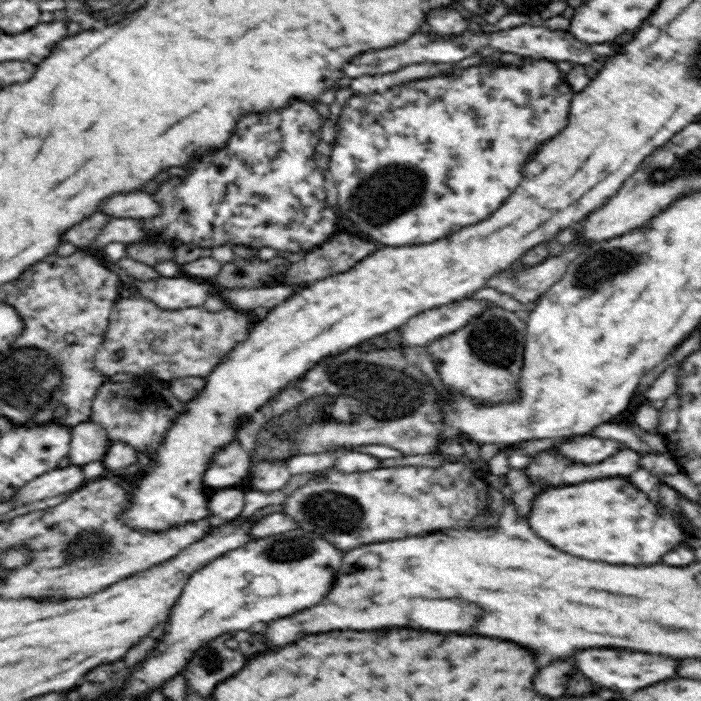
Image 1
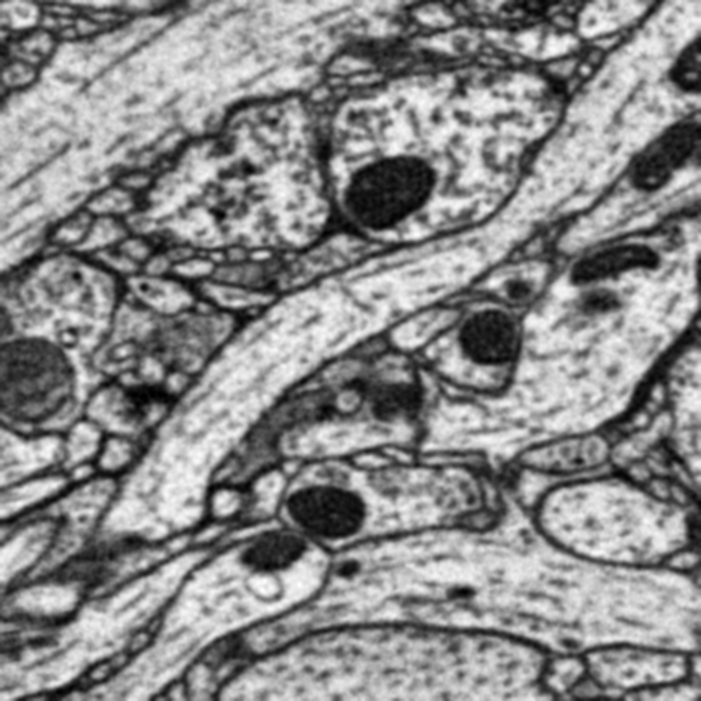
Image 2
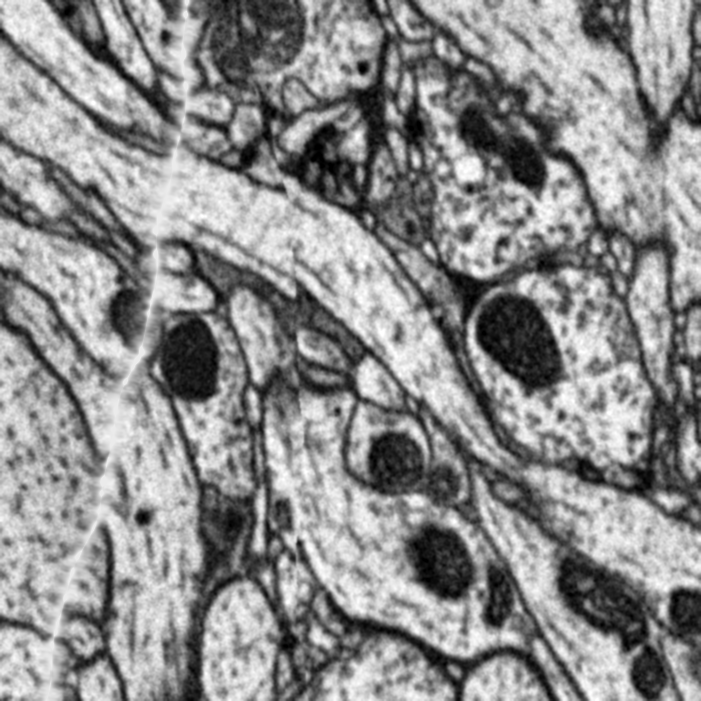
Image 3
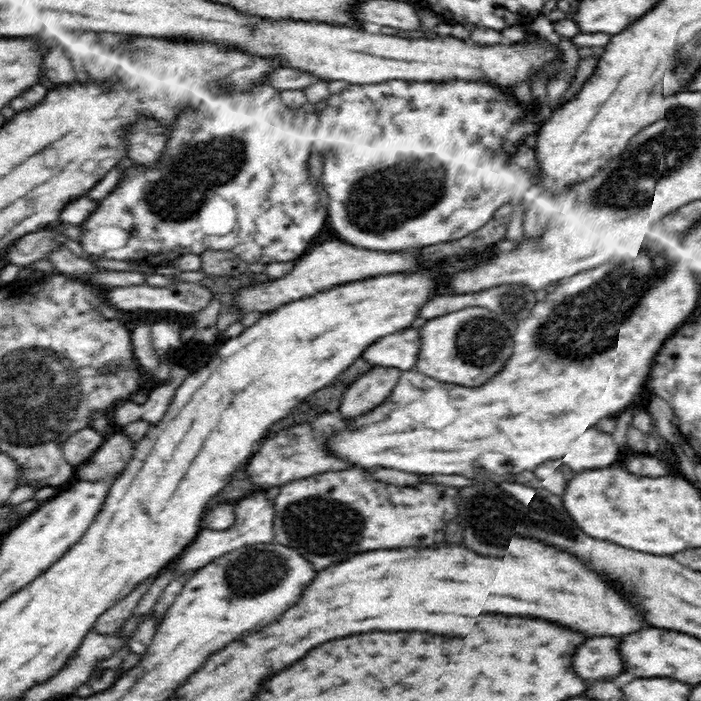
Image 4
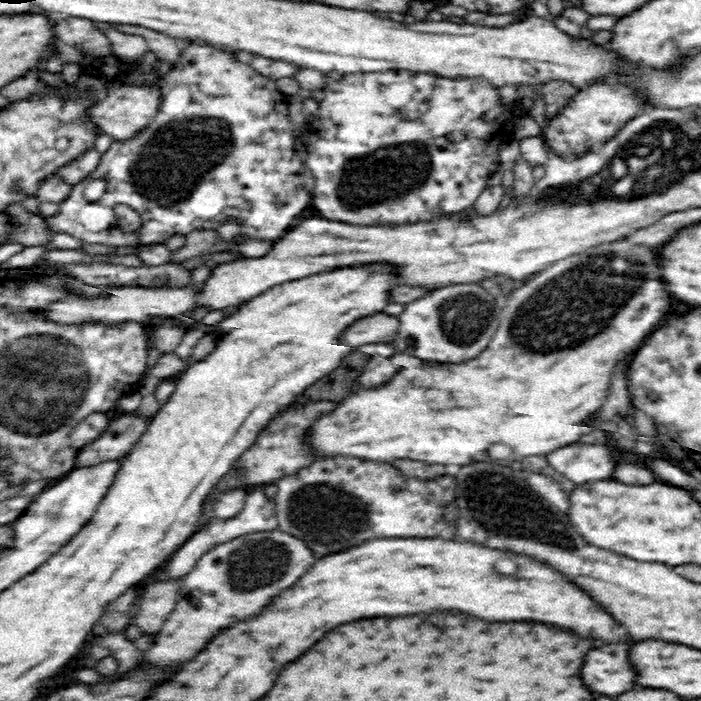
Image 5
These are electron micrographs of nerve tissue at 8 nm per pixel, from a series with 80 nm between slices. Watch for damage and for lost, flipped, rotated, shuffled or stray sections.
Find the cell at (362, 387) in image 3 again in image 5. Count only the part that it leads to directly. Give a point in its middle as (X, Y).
(382, 329)

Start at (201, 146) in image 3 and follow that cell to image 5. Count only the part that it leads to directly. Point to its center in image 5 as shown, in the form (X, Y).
(124, 432)

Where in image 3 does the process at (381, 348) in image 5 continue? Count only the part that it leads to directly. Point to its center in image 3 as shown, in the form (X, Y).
(320, 350)

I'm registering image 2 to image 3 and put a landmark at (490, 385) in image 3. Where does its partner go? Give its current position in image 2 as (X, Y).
(428, 224)

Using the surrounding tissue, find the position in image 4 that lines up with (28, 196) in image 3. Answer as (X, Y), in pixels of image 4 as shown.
(120, 647)

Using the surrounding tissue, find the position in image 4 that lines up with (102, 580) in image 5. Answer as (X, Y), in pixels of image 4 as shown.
(95, 593)

